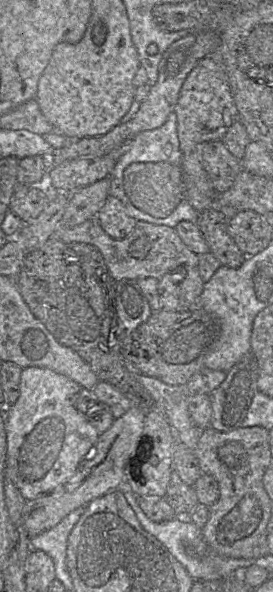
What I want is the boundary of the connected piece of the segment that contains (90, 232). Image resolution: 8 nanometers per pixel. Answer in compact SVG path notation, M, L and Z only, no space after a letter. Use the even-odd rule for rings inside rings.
M97 217L90 218L74 227L59 227L51 239L65 243L84 243L96 247L114 280L137 280L140 278L160 279L179 265L187 268L198 266L198 255L180 239L175 228L137 221L133 231L123 239L110 237L101 227Z

